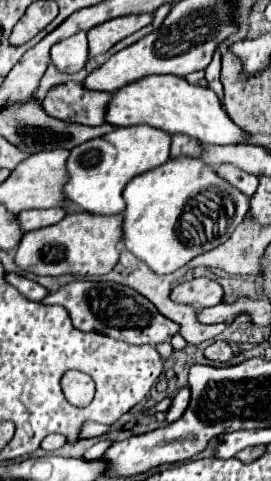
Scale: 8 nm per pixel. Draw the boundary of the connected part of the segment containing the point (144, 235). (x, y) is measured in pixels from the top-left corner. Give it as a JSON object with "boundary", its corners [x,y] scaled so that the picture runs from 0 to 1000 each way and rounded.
{"boundary":[[[675,322],[624,331],[601,343],[535,356],[528,364],[491,368],[491,376],[469,380],[454,410],[469,418],[469,435],[454,443],[461,447],[461,464],[454,464],[461,514],[506,538],[535,543],[557,563],[587,572],[653,563],[661,555],[697,547],[712,534],[830,505],[919,439],[919,410],[897,410],[882,393],[845,385],[830,372],[815,372],[786,343],[756,339],[734,326],[675,326]]]}

